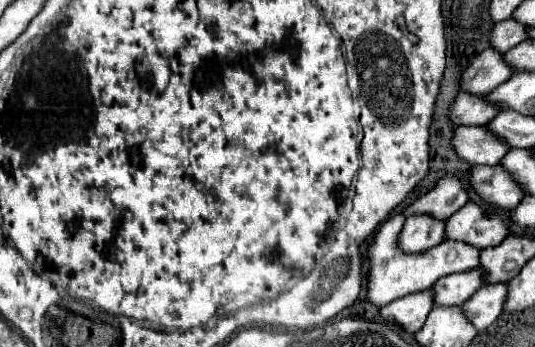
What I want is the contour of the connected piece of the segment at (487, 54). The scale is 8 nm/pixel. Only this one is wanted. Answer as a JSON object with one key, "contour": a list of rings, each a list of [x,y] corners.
{"contour":[[[491,47],[481,51],[463,73],[461,89],[473,95],[489,95],[489,91],[505,83],[513,73],[505,67],[505,63],[501,63],[501,55],[503,53]]]}

